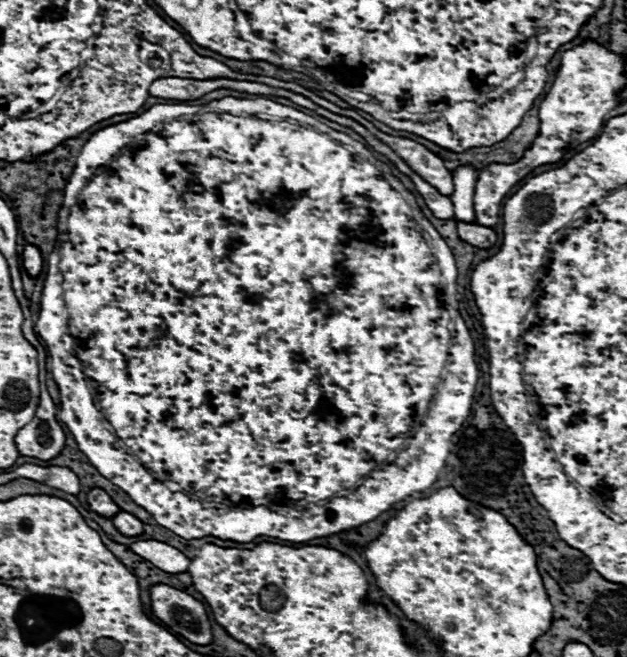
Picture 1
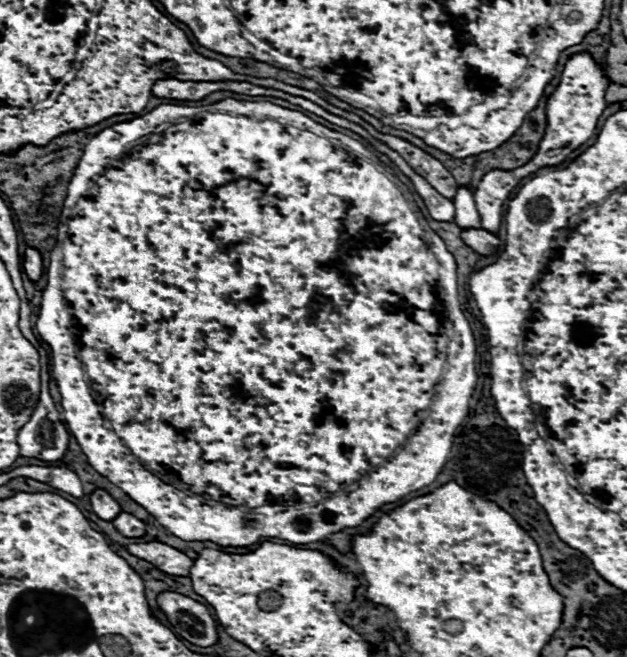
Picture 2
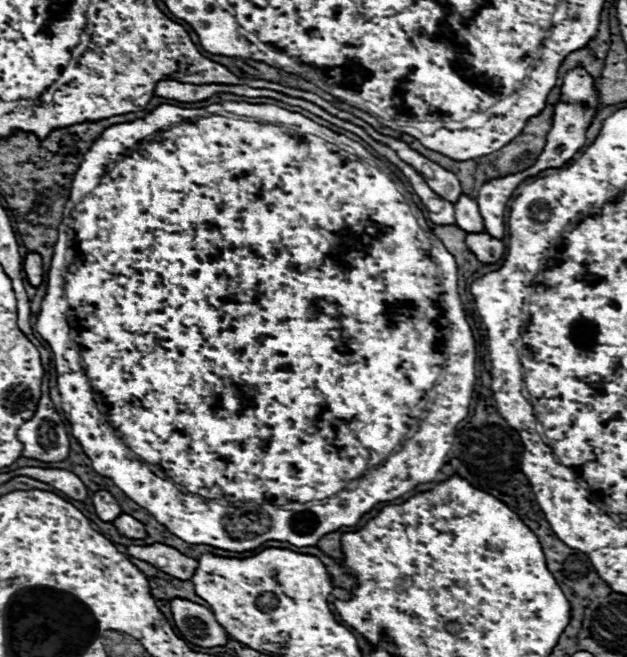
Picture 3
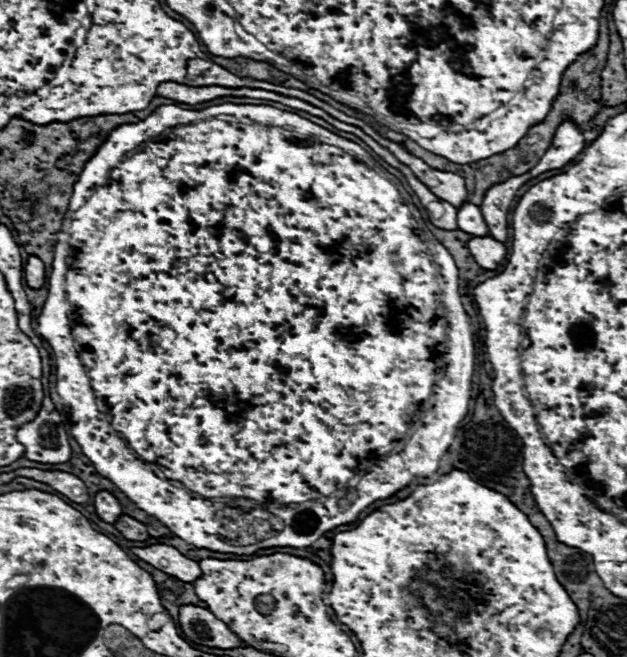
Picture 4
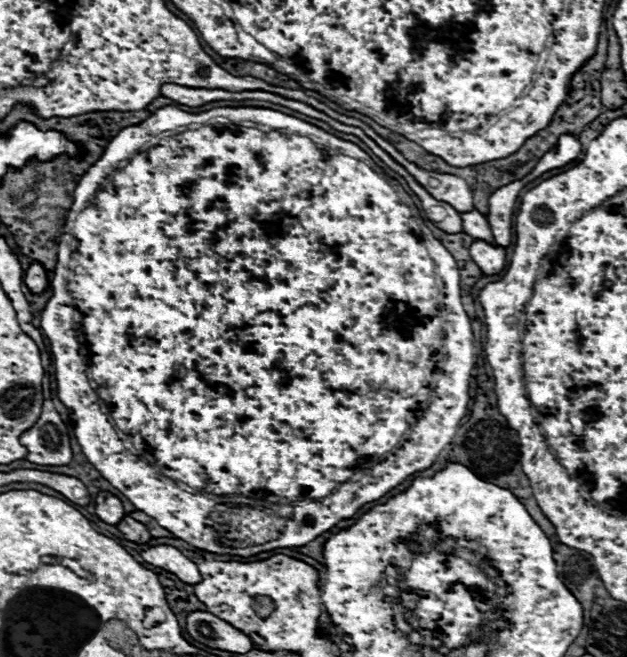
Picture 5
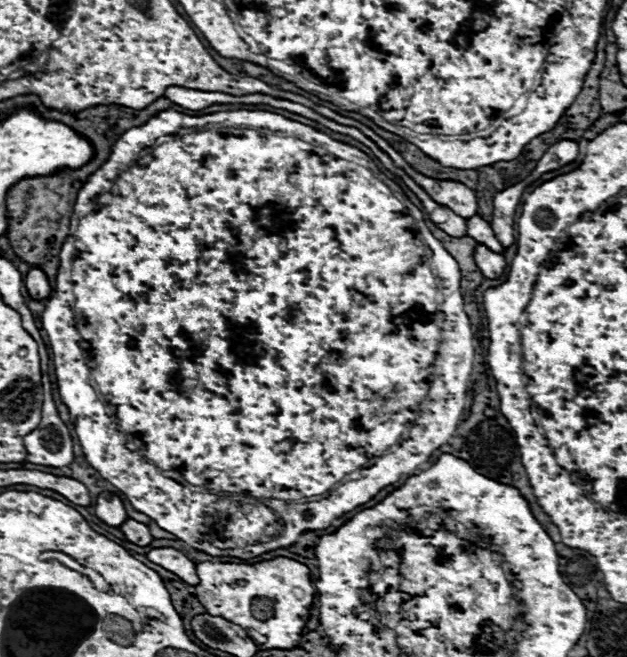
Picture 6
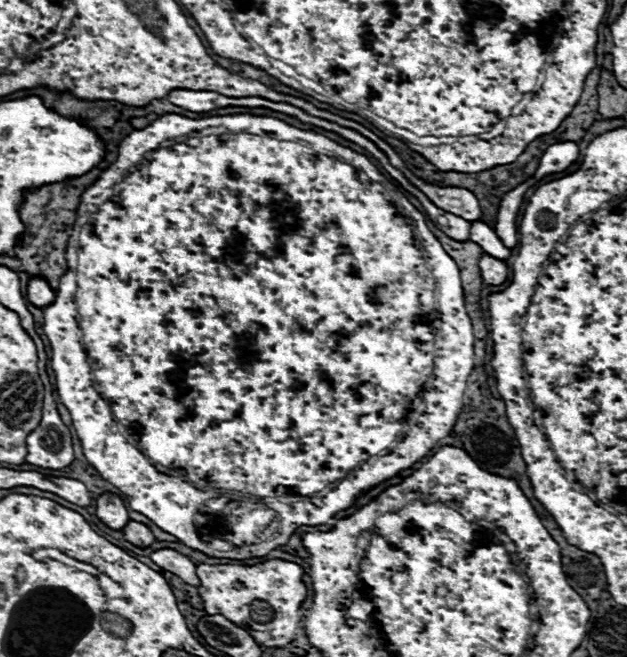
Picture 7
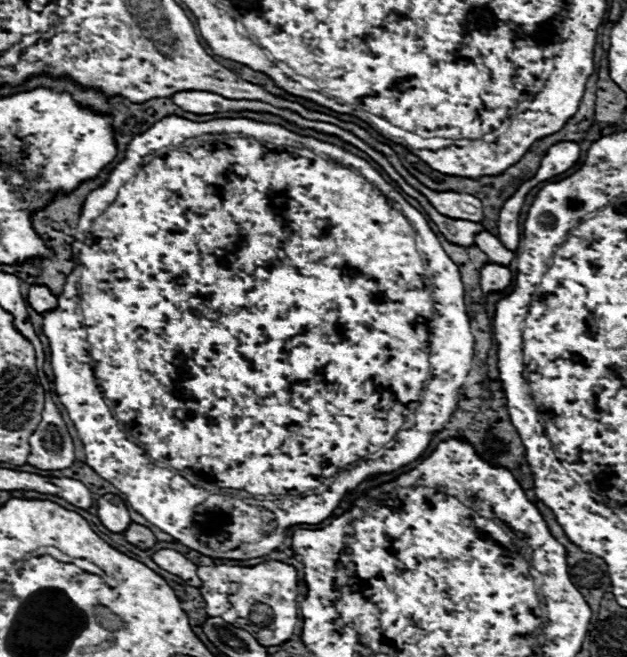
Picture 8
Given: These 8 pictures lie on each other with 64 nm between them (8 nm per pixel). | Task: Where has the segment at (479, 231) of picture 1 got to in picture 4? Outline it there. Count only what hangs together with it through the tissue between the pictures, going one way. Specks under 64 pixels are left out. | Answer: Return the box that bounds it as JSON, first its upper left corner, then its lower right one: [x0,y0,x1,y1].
[468,236,506,270]

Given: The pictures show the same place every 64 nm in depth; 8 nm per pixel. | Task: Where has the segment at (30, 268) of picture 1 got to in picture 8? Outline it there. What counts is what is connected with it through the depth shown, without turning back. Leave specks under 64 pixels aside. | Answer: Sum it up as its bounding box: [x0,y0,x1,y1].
[28,286,56,312]

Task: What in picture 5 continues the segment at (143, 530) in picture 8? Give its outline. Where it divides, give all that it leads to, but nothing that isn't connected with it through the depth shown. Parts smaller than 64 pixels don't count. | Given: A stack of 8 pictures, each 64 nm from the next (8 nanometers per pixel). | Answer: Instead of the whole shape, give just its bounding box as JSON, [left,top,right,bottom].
[116,516,152,544]

